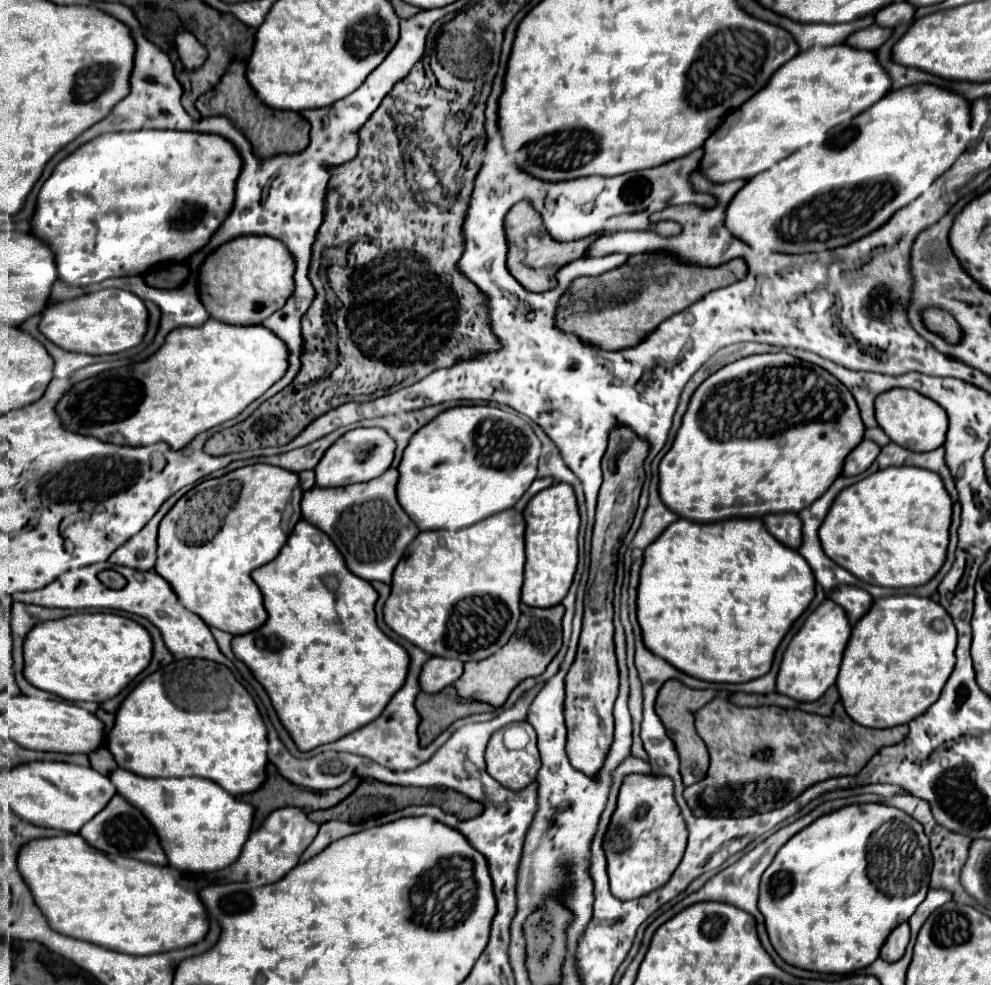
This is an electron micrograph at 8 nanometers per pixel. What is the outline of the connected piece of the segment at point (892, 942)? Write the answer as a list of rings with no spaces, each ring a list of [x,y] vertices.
[[[904,922],[904,924],[900,924],[900,926],[888,936],[886,944],[882,946],[880,958],[886,960],[886,962],[896,962],[898,958],[904,956],[908,942],[910,942],[910,926]]]

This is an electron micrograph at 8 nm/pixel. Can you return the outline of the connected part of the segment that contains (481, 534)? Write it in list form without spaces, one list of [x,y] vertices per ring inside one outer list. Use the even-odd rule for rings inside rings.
[[[514,508],[504,510],[500,514],[494,514],[486,520],[480,520],[468,528],[462,528],[458,532],[446,532],[446,530],[428,530],[428,532],[420,532],[412,546],[408,546],[404,558],[400,560],[400,564],[394,570],[394,582],[392,582],[392,594],[384,604],[384,620],[386,624],[402,638],[406,638],[408,642],[420,646],[424,652],[432,654],[432,656],[442,656],[442,658],[458,658],[462,662],[470,662],[470,660],[484,660],[488,656],[492,656],[496,650],[500,650],[510,636],[516,630],[518,618],[520,618],[520,588],[524,582],[524,516],[520,512],[516,512]]]

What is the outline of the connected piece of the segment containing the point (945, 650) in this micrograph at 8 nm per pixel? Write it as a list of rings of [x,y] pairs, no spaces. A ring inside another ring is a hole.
[[[888,596],[876,600],[872,610],[854,626],[836,680],[848,716],[856,724],[868,728],[892,728],[908,724],[938,700],[946,680],[954,670],[954,650],[956,628],[952,618],[948,618],[948,612],[938,602],[920,596]]]

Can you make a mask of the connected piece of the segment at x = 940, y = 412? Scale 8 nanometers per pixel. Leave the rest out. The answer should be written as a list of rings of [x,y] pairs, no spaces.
[[[906,388],[888,390],[876,398],[876,420],[892,442],[914,452],[928,452],[940,448],[948,432],[946,410],[940,408],[940,404],[936,404],[934,400],[922,396],[920,392]]]

